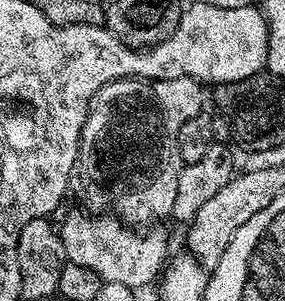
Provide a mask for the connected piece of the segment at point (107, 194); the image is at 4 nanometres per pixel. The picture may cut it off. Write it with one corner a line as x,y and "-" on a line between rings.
183,76
182,78
170,78
169,80
150,80
145,82
143,79
140,78
125,78
123,80
109,80
107,84
101,86
99,90
96,91
94,94
94,98
88,101
88,117
86,118
86,122
84,123
84,128
80,132
80,152
76,155
76,167
74,169
74,175
70,181
70,188
71,191
74,193
76,191
76,196
78,199
81,200
84,205
87,206
93,213
96,214
104,214
104,213
111,213
111,215
127,222
129,225
132,226
152,226
155,220
160,220
163,216
166,218
172,216
172,207
174,206
174,194
178,194
178,178
180,177
180,171
184,169
184,159
182,158
182,154
178,150
178,133
182,130
182,126
187,122
190,118
194,118
195,116
201,115
202,109
200,108
204,104
204,96
202,93
202,85
199,80
192,80
189,76

